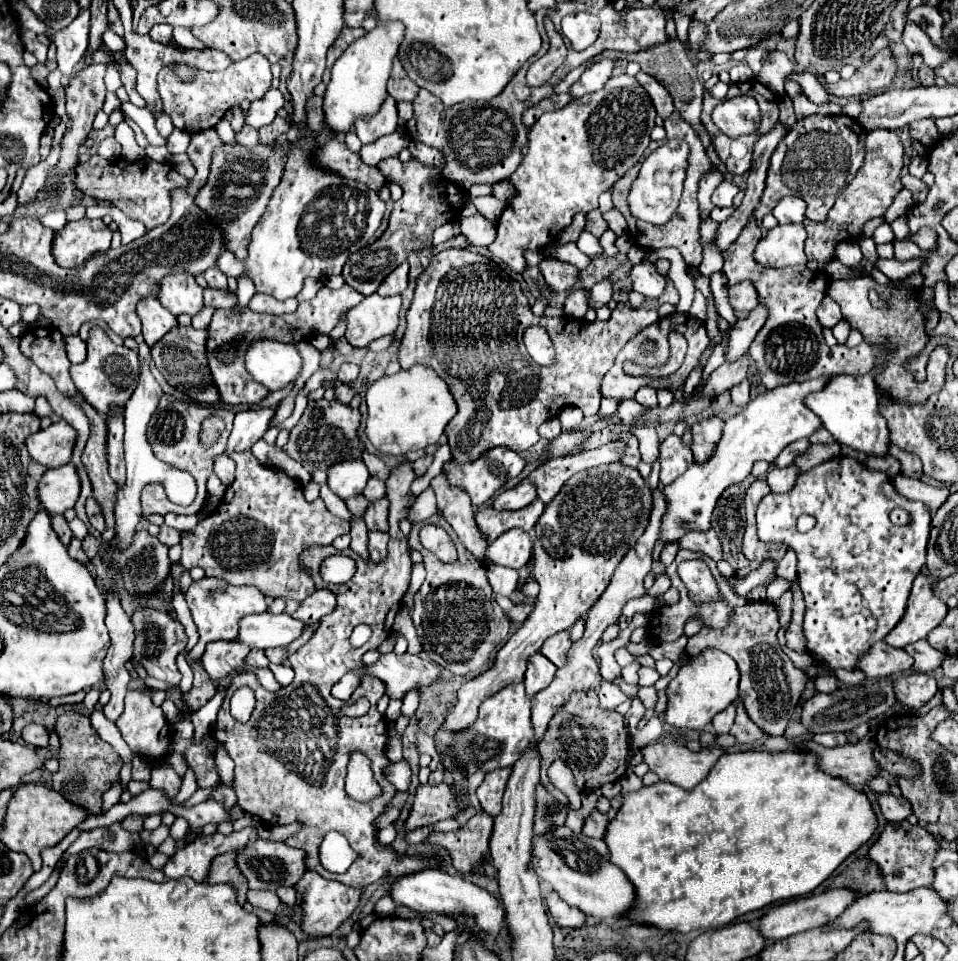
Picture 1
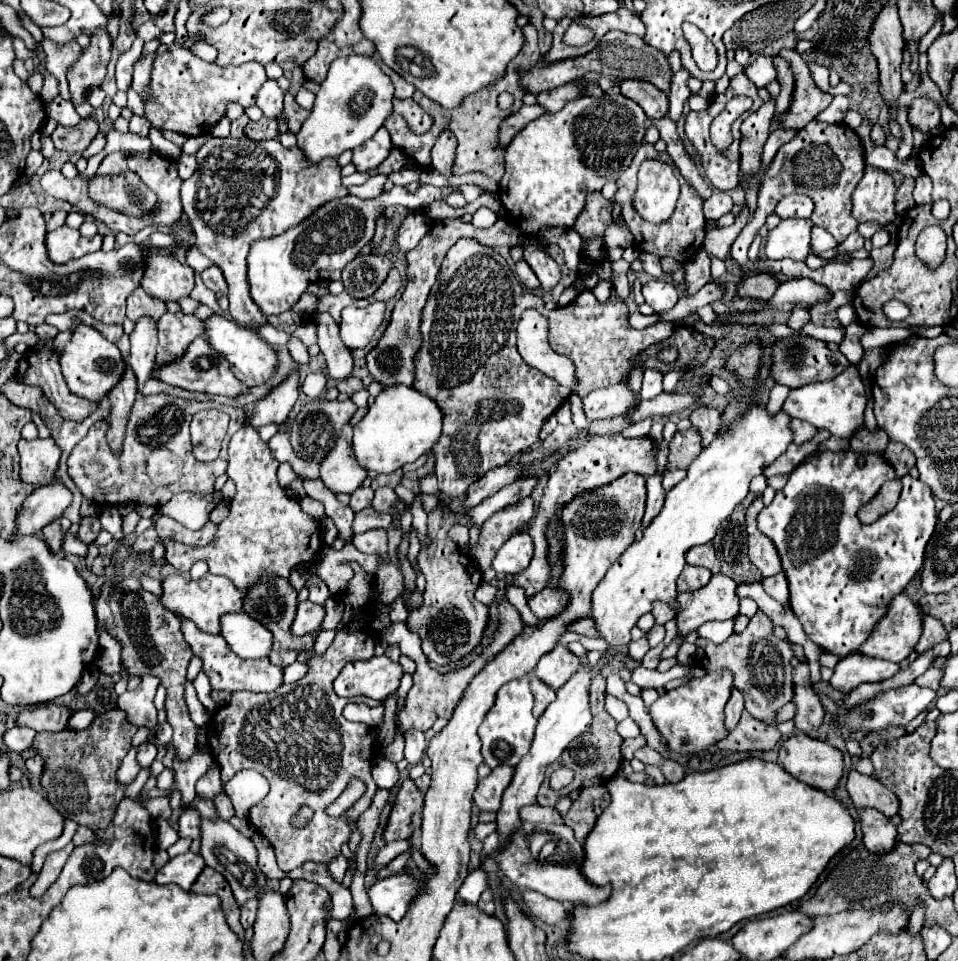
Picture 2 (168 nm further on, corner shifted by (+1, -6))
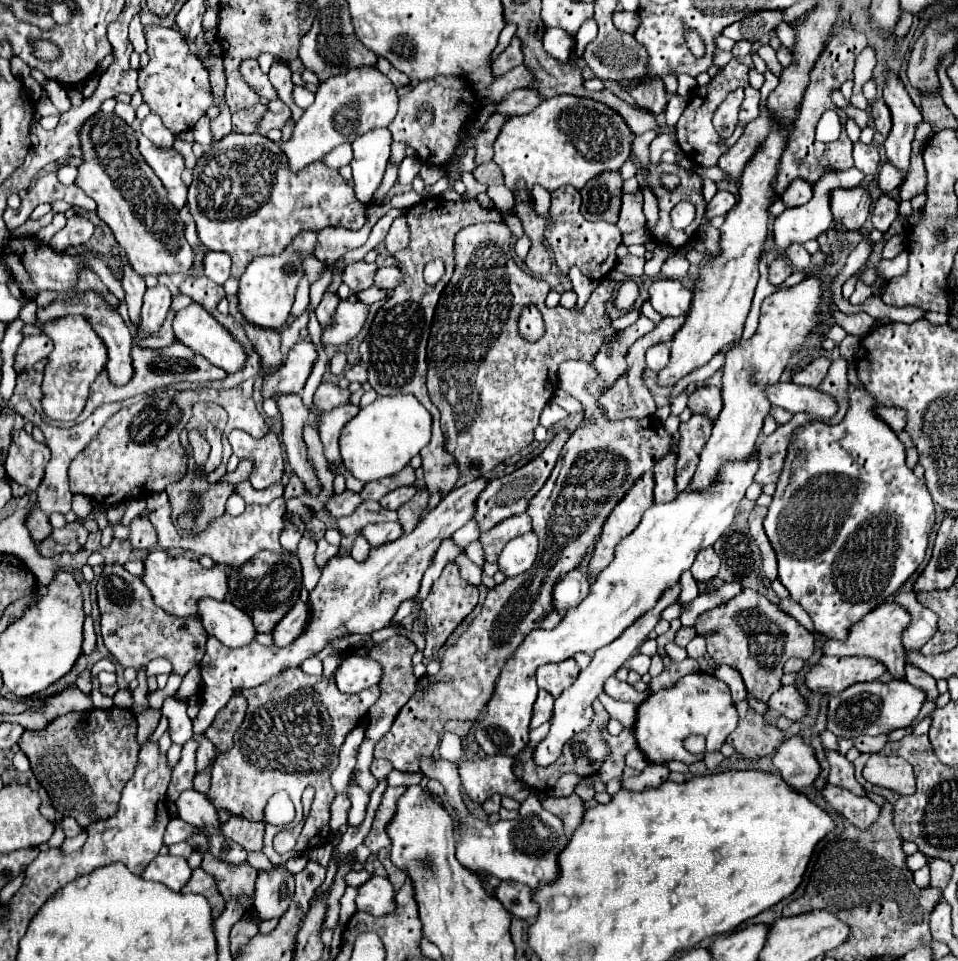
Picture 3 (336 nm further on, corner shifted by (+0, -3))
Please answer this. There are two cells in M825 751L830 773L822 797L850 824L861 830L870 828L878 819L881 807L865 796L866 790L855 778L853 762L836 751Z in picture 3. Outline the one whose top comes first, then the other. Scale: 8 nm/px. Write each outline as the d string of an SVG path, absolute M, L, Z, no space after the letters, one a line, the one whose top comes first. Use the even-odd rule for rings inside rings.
M825 749L826 759L830 763L830 773L826 776L832 785L847 789L853 795L865 796L866 790L862 788L860 782L855 778L855 768L853 762L849 761L845 755Z
M830 782L824 785L822 797L837 813L861 830L870 828L876 822L881 809L868 797L853 795L847 789L832 785Z

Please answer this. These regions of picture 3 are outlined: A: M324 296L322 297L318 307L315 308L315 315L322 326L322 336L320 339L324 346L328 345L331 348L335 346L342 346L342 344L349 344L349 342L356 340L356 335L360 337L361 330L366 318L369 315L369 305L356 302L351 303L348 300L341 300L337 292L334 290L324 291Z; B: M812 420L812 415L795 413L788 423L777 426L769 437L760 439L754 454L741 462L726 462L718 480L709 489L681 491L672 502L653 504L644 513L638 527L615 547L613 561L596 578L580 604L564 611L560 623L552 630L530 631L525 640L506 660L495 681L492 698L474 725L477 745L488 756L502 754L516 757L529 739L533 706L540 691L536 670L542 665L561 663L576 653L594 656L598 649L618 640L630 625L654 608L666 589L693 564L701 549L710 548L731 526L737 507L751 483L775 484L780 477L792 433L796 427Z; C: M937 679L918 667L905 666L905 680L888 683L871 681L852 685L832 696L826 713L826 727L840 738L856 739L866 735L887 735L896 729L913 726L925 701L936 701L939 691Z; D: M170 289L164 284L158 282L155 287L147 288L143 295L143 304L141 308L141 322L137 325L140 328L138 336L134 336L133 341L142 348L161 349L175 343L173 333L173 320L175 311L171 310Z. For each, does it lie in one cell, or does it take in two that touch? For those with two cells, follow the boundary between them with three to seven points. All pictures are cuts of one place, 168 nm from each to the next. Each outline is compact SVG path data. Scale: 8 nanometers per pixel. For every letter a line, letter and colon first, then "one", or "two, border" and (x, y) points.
A: two, border (340, 299), (331, 320), (327, 325), (322, 326)
B: two, border (757, 450), (758, 467), (753, 477), (754, 481)
C: two, border (905, 680), (921, 688), (927, 699)
D: two, border (170, 309), (155, 332), (150, 335), (137, 336)

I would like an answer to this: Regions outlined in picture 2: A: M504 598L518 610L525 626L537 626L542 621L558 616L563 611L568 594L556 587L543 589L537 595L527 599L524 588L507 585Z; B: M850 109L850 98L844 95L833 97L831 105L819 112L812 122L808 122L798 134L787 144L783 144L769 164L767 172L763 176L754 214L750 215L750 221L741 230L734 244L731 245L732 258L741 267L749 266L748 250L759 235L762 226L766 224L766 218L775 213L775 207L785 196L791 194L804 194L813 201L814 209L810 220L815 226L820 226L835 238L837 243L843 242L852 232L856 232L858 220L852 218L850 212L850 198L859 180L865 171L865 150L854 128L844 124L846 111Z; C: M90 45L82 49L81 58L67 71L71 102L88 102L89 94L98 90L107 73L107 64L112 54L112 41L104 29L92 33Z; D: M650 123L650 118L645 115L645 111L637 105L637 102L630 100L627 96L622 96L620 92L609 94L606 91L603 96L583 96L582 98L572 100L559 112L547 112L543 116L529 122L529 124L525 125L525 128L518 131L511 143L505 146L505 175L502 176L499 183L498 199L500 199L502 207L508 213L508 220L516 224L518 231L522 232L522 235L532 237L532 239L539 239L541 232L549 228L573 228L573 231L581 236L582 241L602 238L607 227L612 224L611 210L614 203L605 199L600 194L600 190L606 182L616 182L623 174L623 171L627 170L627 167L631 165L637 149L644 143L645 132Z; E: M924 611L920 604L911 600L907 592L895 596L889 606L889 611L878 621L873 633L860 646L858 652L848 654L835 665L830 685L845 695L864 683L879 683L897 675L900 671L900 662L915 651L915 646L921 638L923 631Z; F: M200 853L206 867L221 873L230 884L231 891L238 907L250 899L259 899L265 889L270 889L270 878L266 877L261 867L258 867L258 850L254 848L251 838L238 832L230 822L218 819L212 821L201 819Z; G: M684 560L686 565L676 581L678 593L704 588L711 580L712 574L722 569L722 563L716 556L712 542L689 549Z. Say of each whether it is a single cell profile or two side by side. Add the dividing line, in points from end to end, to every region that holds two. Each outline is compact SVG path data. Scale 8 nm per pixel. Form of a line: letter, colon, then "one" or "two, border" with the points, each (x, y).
A: two, border (528, 599), (528, 607), (542, 620)
B: two, border (813, 121), (828, 122), (843, 123)
C: one
D: two, border (599, 192), (595, 191), (585, 200), (584, 207), (576, 217), (572, 225), (573, 227)
E: two, border (858, 652), (860, 651), (867, 655), (899, 664)
F: one
G: two, border (686, 564), (704, 566), (712, 573)

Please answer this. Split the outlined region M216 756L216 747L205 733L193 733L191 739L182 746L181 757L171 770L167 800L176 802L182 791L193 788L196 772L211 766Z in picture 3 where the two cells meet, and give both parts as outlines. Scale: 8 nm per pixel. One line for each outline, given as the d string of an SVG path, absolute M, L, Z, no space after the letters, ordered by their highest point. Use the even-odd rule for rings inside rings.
M193 733L191 739L198 743L196 748L196 769L197 771L205 770L206 767L213 764L216 758L216 747L209 741L205 733Z
M193 739L182 746L181 757L171 770L170 786L168 786L167 800L176 802L180 793L185 789L193 788L193 779L196 775L196 748L198 743Z

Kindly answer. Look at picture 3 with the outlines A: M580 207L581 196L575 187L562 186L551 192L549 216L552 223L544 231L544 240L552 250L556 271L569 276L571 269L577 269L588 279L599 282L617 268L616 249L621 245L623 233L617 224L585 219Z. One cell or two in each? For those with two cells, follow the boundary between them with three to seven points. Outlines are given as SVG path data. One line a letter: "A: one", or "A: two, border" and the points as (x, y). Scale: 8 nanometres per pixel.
A: one

